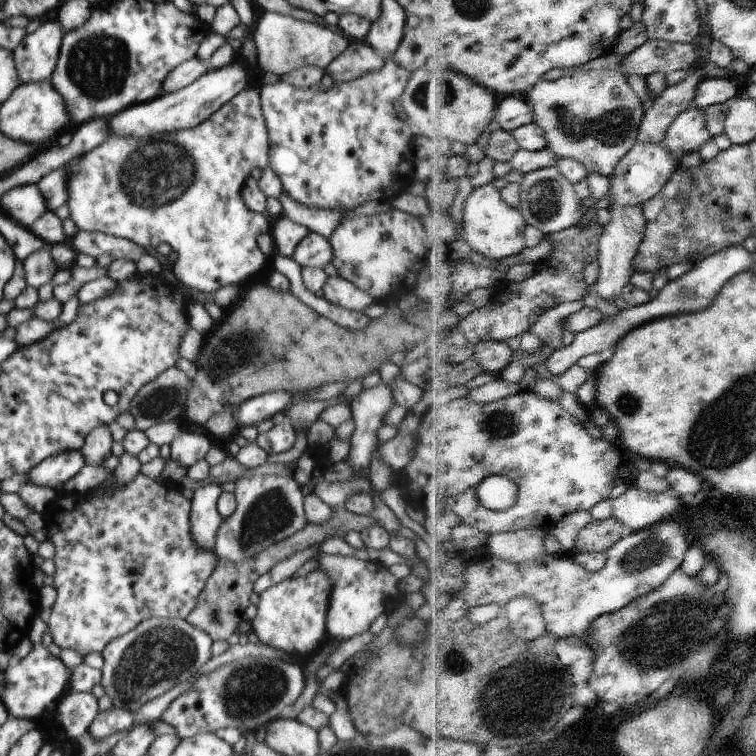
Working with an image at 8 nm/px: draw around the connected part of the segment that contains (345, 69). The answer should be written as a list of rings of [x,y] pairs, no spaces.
[[[351,40],[346,50],[339,54],[324,70],[336,83],[352,82],[370,73],[378,73],[385,66],[386,57],[376,52],[370,45]]]

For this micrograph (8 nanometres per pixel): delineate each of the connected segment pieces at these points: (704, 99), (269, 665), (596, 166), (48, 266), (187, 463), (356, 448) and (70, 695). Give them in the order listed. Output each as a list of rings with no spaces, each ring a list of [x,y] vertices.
[[[708,77],[701,81],[693,106],[704,111],[711,106],[724,104],[738,95],[740,92],[734,79]]]
[[[244,657],[202,675],[170,703],[160,720],[175,728],[180,740],[230,727],[247,734],[267,726],[289,710],[304,686],[306,679],[298,661]]]
[[[610,69],[588,70],[574,72],[563,76],[557,81],[541,80],[528,94],[528,102],[535,112],[535,123],[542,125],[549,146],[560,159],[574,159],[580,161],[591,173],[606,176],[617,169],[623,158],[639,143],[642,123],[645,121],[648,108],[642,102],[636,90],[628,82],[626,75],[616,73]]]
[[[44,246],[21,261],[28,287],[38,289],[42,284],[50,283],[53,274],[58,270],[49,250],[50,246]]]
[[[181,431],[171,442],[171,459],[175,466],[183,466],[186,470],[204,459],[212,445],[211,439],[197,432]]]
[[[381,381],[374,388],[364,389],[348,404],[355,422],[351,434],[351,447],[348,461],[360,472],[368,474],[370,457],[378,444],[376,430],[383,425],[382,417],[393,407],[392,390]]]
[[[67,690],[57,703],[57,712],[69,741],[73,741],[88,732],[99,713],[98,699],[92,692]]]

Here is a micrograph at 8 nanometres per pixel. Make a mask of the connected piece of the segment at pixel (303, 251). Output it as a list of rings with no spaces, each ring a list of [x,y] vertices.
[[[310,231],[295,248],[294,260],[304,267],[316,267],[322,269],[325,264],[331,262],[333,250],[330,241],[317,232]]]

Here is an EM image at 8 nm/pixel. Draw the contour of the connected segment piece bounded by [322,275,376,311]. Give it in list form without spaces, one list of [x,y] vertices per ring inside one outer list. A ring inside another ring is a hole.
[[[340,275],[328,277],[322,292],[324,299],[351,311],[363,311],[366,306],[376,302],[368,293],[356,288]]]

